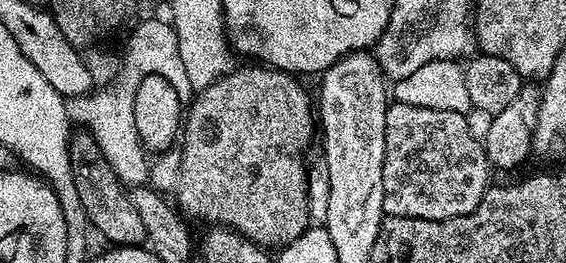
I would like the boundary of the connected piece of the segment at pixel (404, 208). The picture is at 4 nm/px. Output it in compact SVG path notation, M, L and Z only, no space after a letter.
M391 102L384 133L384 201L386 215L413 219L451 219L472 213L484 197L488 180L486 149L470 132L469 118L446 109Z

